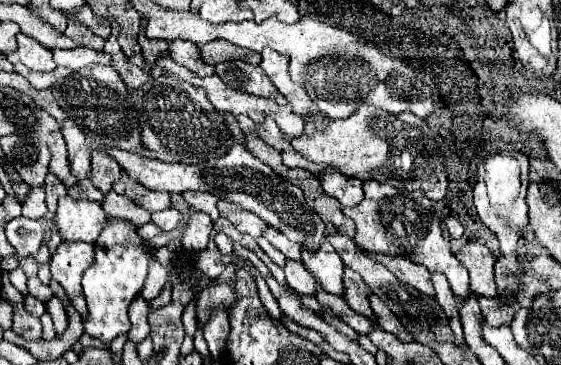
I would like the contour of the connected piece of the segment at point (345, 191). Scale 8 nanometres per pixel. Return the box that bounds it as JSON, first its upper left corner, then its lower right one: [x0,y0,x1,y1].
[321,171,363,207]

